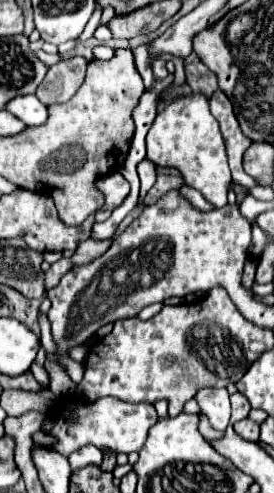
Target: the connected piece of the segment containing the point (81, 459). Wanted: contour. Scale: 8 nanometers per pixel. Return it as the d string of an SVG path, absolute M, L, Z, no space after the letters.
M84 446L84 448L76 450L74 454L70 454L68 462L70 462L72 472L82 470L84 466L92 466L92 464L100 466L102 464L102 452L98 448L94 448L94 446Z

